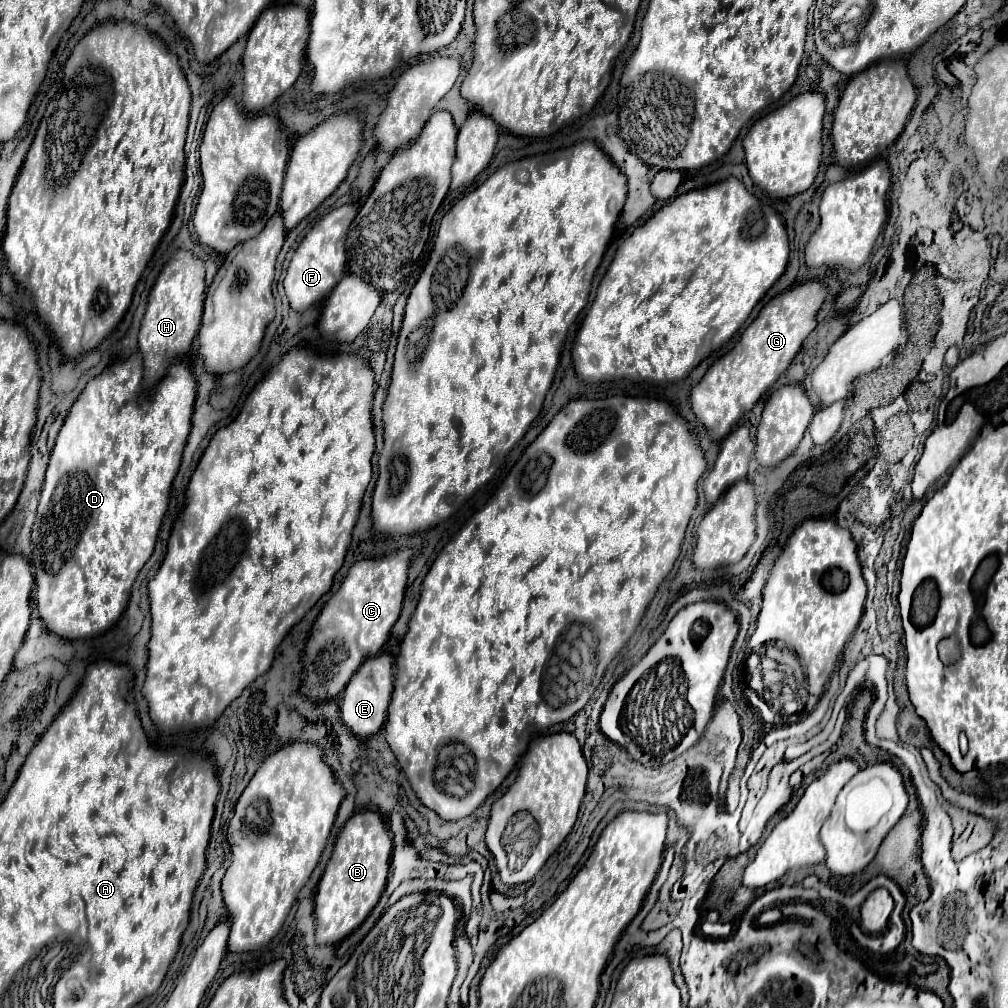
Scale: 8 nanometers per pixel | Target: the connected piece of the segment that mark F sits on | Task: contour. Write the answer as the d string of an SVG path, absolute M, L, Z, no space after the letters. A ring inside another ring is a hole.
M342 205L322 217L302 239L298 249L294 251L286 277L284 277L284 291L290 299L290 307L294 311L306 311L316 301L322 301L330 295L334 285L346 275L346 233L350 223L358 213L356 205Z

